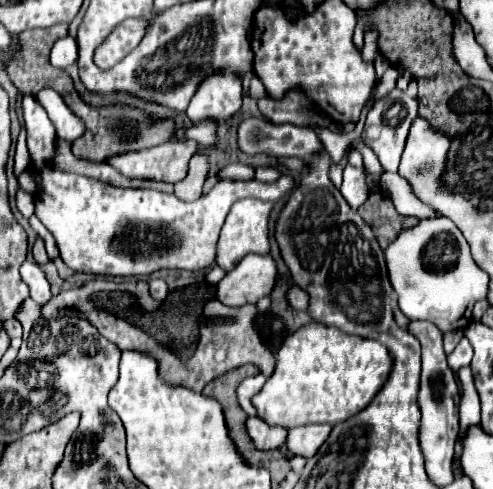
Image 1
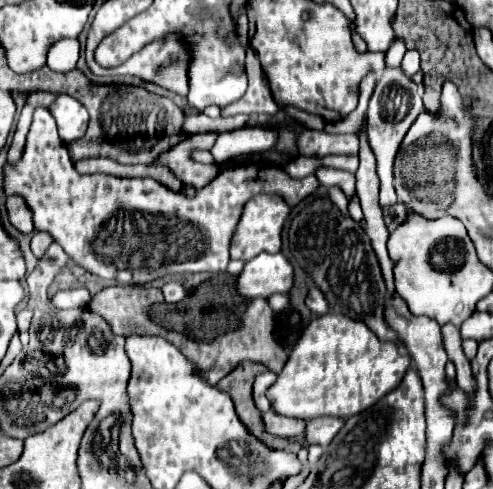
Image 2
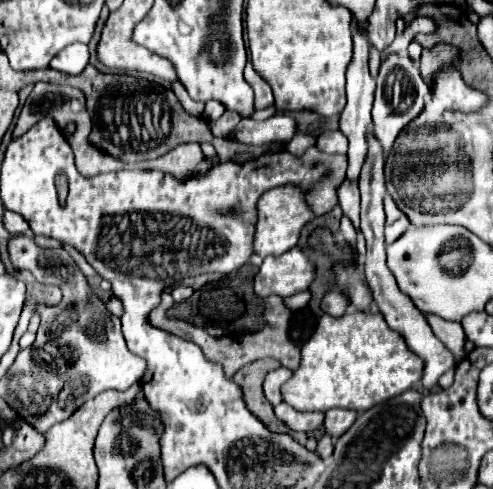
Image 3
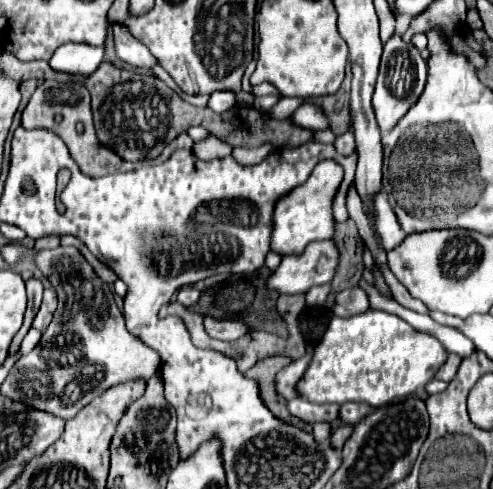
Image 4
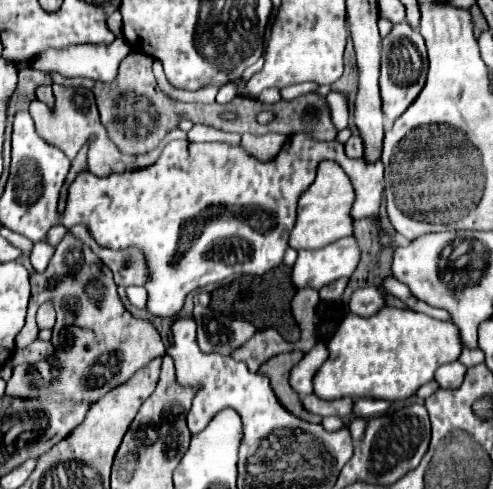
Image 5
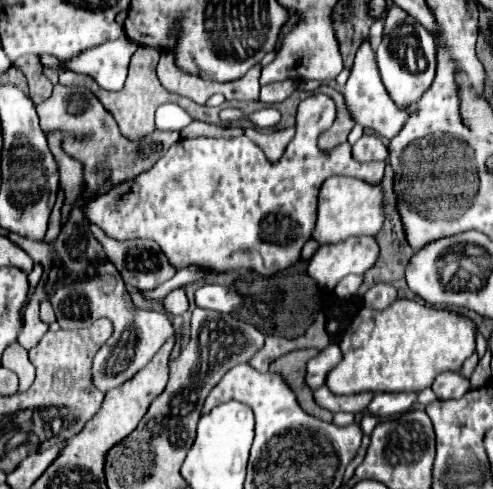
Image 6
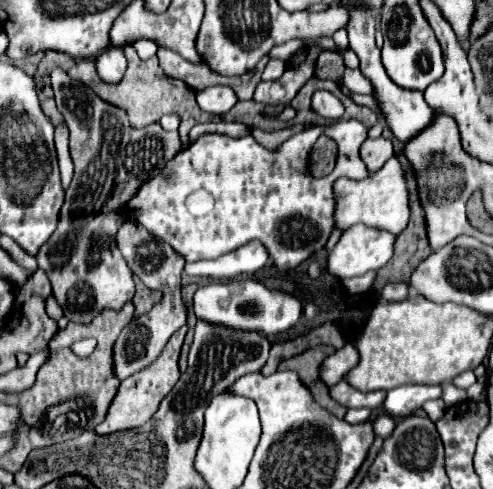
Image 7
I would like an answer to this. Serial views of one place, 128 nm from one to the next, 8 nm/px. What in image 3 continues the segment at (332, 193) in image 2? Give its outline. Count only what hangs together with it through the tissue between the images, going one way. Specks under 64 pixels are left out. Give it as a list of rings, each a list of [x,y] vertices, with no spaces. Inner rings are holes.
[[[342,215],[340,221],[341,240],[350,248],[356,248],[356,230],[346,215]]]

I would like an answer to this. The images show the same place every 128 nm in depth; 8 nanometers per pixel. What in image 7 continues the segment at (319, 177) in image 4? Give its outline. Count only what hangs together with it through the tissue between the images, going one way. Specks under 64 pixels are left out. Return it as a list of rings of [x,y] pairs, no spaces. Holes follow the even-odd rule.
[[[390,158],[380,172],[376,170],[364,180],[352,180],[352,178],[338,178],[334,182],[334,228],[336,230],[348,230],[352,224],[366,224],[370,228],[380,228],[392,234],[398,234],[406,228],[410,212],[408,212],[408,190],[404,184],[404,172],[396,158]]]

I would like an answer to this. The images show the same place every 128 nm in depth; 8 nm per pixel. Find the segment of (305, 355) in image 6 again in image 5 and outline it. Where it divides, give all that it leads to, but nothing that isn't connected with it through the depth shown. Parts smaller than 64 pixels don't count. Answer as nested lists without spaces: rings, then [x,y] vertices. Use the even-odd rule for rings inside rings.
[[[302,352],[278,354],[278,356],[270,358],[268,362],[264,362],[264,364],[258,368],[258,372],[270,378],[270,386],[272,386],[278,402],[280,402],[290,414],[294,414],[294,416],[298,416],[298,418],[302,418],[302,420],[306,420],[306,422],[318,424],[322,418],[316,416],[316,414],[306,412],[306,410],[302,408],[302,404],[300,404],[300,398],[296,396],[296,392],[292,392],[292,388],[290,388],[290,384],[288,384],[288,372],[290,372],[290,368],[292,368],[294,364],[300,362],[302,356],[304,356]]]

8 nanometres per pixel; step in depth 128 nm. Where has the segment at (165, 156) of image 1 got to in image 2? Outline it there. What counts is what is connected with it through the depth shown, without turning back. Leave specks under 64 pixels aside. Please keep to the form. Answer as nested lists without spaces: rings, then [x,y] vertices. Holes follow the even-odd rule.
[[[210,132],[194,134],[194,136],[178,142],[178,144],[174,144],[166,152],[162,152],[152,164],[154,166],[166,166],[184,184],[204,188],[206,184],[210,184],[216,178],[218,166],[216,164],[208,166],[208,164],[194,162],[192,152],[210,150],[212,144],[214,144],[214,134],[210,134]]]

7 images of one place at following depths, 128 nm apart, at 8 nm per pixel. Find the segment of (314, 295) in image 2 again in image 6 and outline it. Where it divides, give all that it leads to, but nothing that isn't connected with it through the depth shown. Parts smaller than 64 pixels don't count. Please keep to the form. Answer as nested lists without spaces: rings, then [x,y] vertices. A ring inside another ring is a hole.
[[[376,284],[362,296],[362,302],[374,310],[384,310],[394,300],[396,300],[396,288],[390,284]]]

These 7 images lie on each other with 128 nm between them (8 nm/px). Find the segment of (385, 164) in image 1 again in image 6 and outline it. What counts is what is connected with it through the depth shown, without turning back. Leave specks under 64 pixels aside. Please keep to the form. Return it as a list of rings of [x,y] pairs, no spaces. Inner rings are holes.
[[[390,6],[384,16],[384,36],[380,46],[376,48],[376,62],[380,70],[380,78],[386,86],[386,92],[400,108],[410,108],[416,104],[422,94],[430,88],[436,74],[436,42],[434,36],[412,20],[404,10]]]

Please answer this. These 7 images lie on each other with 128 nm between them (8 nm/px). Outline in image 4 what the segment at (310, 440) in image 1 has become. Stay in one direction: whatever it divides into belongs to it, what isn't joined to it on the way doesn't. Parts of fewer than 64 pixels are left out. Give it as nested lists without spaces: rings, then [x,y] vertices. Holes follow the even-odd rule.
[[[342,404],[340,406],[340,420],[344,424],[354,426],[356,422],[360,422],[372,408],[368,404]]]

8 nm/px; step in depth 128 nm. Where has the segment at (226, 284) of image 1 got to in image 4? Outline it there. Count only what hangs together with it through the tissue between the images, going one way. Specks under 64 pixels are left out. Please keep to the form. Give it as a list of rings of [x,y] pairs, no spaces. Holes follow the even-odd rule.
[[[332,240],[310,242],[300,256],[282,256],[280,266],[270,274],[266,286],[278,294],[304,294],[312,286],[328,284],[338,264],[338,250]]]

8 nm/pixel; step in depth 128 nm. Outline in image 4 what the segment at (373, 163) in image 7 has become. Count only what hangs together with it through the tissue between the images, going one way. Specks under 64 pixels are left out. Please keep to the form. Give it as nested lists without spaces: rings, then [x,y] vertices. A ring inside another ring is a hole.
[[[348,130],[348,132],[340,134],[340,136],[336,136],[334,148],[336,148],[338,154],[346,154],[346,156],[352,154],[354,152],[354,134]]]

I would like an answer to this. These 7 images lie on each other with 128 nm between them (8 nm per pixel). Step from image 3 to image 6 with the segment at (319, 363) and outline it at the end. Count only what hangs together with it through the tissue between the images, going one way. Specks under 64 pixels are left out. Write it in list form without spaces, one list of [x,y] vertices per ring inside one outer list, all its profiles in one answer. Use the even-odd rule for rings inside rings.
[[[394,300],[386,310],[362,308],[352,318],[348,330],[340,340],[342,360],[326,376],[326,386],[332,394],[360,394],[360,392],[420,392],[432,386],[432,380],[444,370],[456,370],[476,348],[476,324],[462,314],[450,310],[436,310],[412,300]]]

